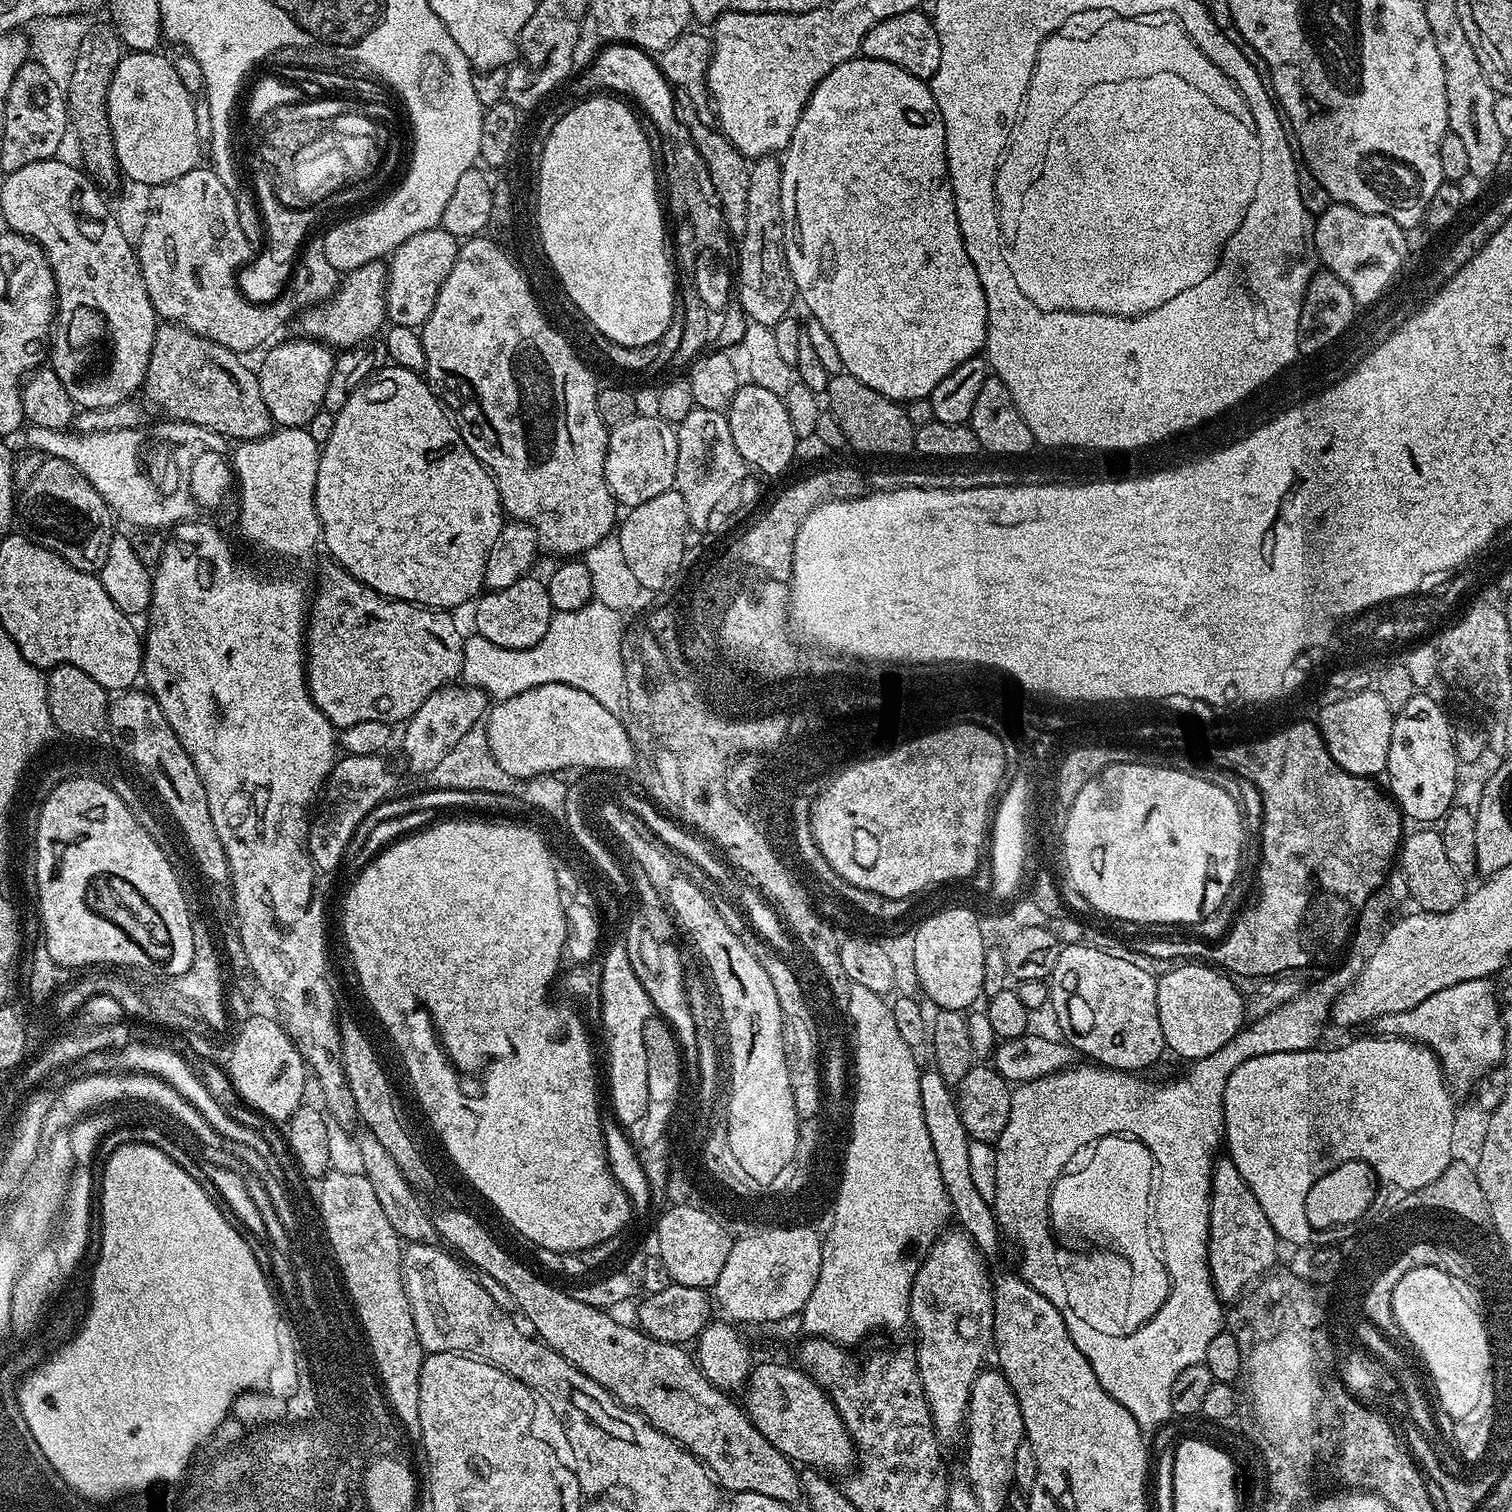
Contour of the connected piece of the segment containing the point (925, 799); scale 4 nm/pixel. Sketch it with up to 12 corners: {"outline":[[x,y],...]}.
{"outline":[[920,740],[816,796],[811,839],[887,900],[967,881],[1004,746]]}

